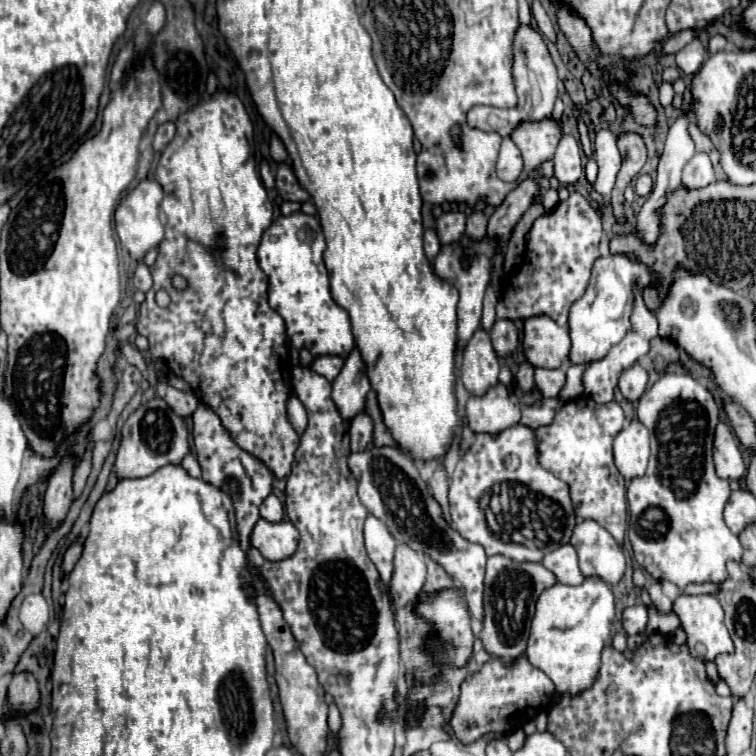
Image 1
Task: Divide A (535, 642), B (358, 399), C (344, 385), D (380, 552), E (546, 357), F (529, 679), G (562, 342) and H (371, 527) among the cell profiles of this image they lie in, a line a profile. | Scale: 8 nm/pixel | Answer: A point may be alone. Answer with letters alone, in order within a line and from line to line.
A
B C
D H
E G
F

